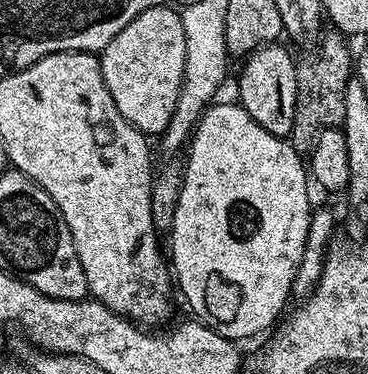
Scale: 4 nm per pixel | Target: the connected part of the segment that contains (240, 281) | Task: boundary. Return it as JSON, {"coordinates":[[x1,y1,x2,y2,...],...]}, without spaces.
{"coordinates":[[232,103,232,105,215,104,208,104,207,108,203,110,203,116,196,122,189,138,191,154,187,157,187,166,184,164,181,169,182,185,180,187,180,198,177,199,176,214,173,215,173,223,169,232,169,238,171,238,169,265,173,270,173,277,177,282,178,292,179,289,183,292,183,297,187,300,188,307,195,312,192,314,202,321,204,325,208,325,210,329,215,329,221,336,239,343,242,342,242,337,255,337,258,333,263,332,263,334,266,334,280,320,284,310,288,308,287,297,290,298,292,296,291,284,297,275,297,267,301,263,301,255,305,251,313,204,311,205,311,197,307,194,307,185,309,186,308,166,305,164,301,154,292,147,290,140,265,131,265,127,257,124,243,110,243,106,238,103]]}

